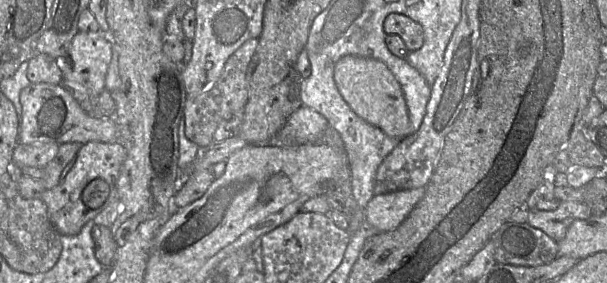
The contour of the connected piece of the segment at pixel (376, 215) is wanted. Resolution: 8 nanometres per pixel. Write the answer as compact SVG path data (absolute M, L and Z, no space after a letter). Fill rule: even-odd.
M425 187L374 195L365 208L365 220L380 232L396 229L425 194Z

